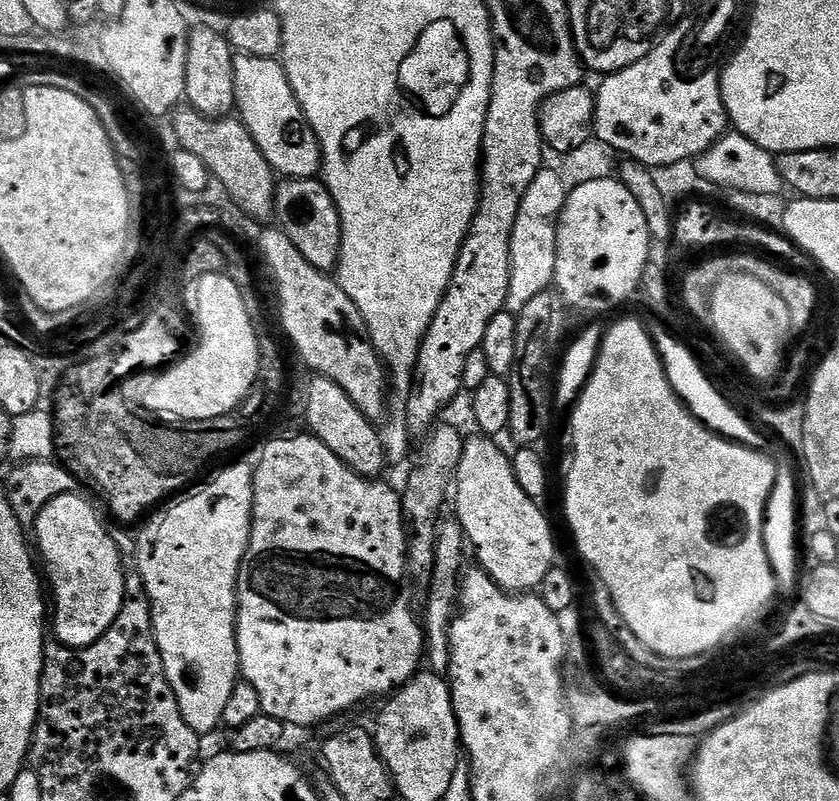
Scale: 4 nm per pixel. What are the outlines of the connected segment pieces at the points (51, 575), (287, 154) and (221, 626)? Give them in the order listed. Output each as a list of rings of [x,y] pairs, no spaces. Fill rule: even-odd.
[[[70,491],[46,502],[46,506],[36,513],[34,521],[35,551],[50,597],[50,632],[56,635],[60,643],[57,645],[68,650],[85,648],[98,642],[98,638],[110,630],[126,604],[120,552],[115,542],[104,533],[103,526],[95,520],[95,510],[76,495],[75,491]]]
[[[237,55],[230,64],[230,100],[236,103],[235,115],[256,144],[264,163],[284,178],[308,178],[317,171],[318,156],[304,141],[305,129],[298,119],[296,100],[275,59]],[[301,128],[301,129],[300,129]],[[304,131],[304,132],[303,132]],[[281,172],[281,173],[280,173]]]
[[[232,464],[201,488],[195,488],[184,494],[189,496],[173,499],[169,508],[161,507],[143,521],[144,529],[136,536],[136,572],[148,595],[146,607],[152,618],[150,631],[155,651],[160,651],[163,683],[175,700],[181,718],[193,733],[200,734],[221,727],[226,698],[230,698],[238,683],[236,571],[248,548],[248,533],[252,530],[252,468]]]

